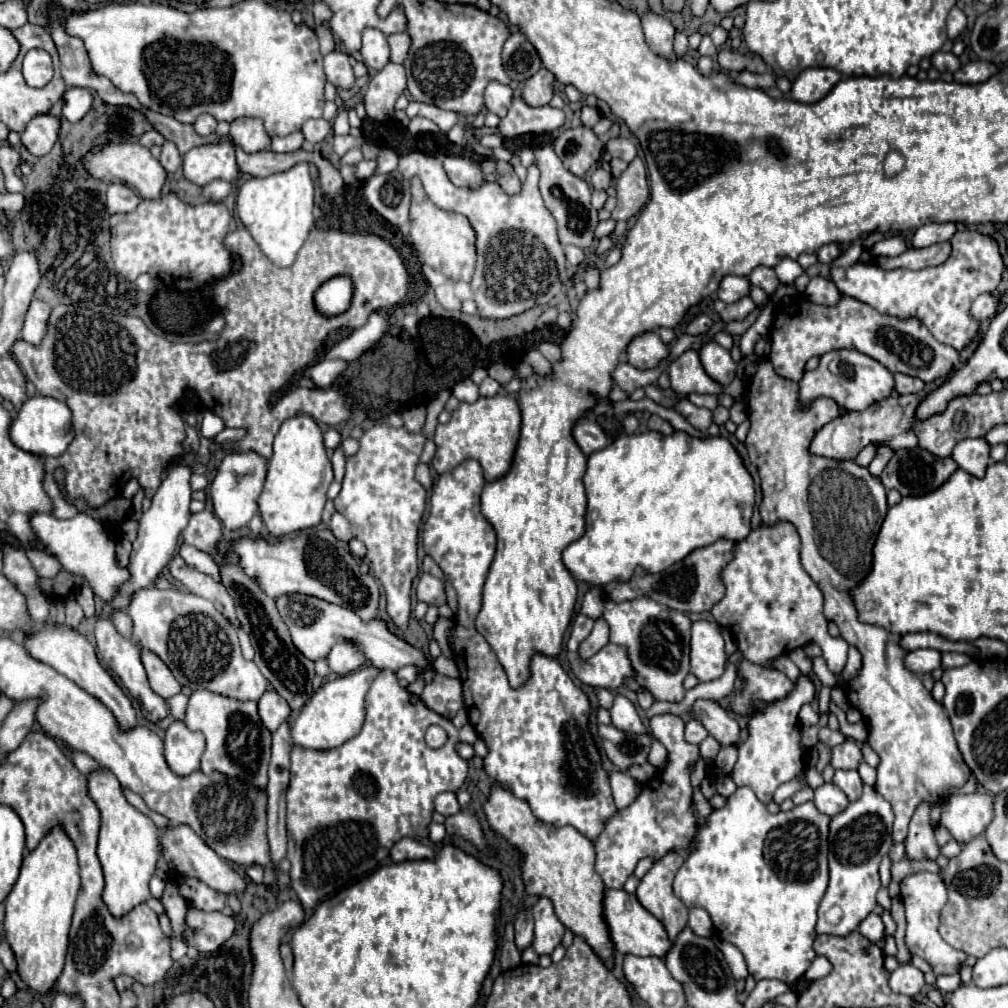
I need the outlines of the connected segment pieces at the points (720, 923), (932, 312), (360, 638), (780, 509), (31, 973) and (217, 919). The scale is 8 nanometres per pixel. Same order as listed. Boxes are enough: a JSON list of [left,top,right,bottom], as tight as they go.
[[674,788,830,982],[830,230,1004,352],[278,596,434,682],[746,359,970,842],[4,826,80,992],[182,906,234,952]]

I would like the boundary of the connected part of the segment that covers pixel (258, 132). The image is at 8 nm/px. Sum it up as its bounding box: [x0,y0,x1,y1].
[230,118,270,152]

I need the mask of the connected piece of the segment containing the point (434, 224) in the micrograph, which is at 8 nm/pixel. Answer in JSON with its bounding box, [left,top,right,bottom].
[398,178,476,310]

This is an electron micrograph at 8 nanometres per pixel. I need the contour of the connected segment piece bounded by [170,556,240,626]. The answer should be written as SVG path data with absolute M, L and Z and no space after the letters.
M174 556L174 558L170 560L170 574L172 574L188 592L198 594L198 596L210 600L210 602L216 606L218 612L222 612L230 622L234 622L236 626L240 626L238 620L236 620L236 610L234 610L234 602L230 600L230 594L228 594L226 588L224 588L220 582L216 582L212 576L208 576L208 574L204 574L204 572L198 572L194 566L188 566L180 556Z

